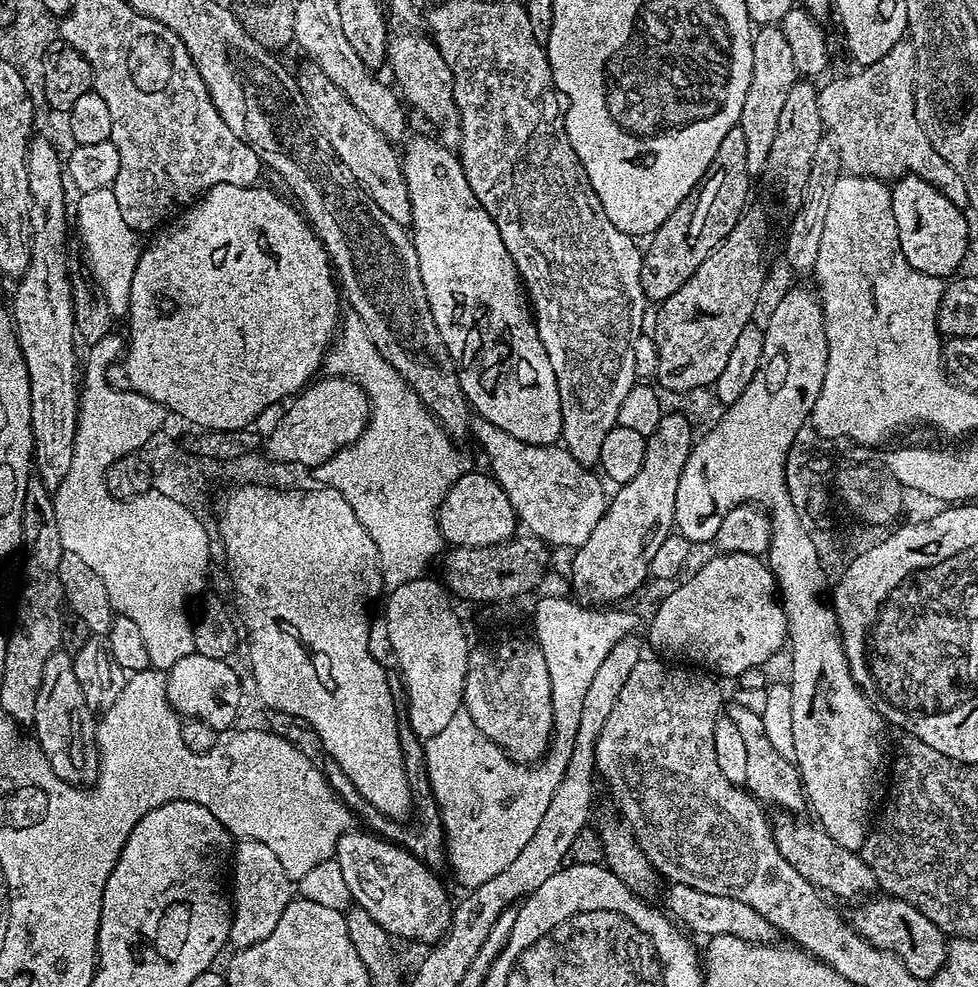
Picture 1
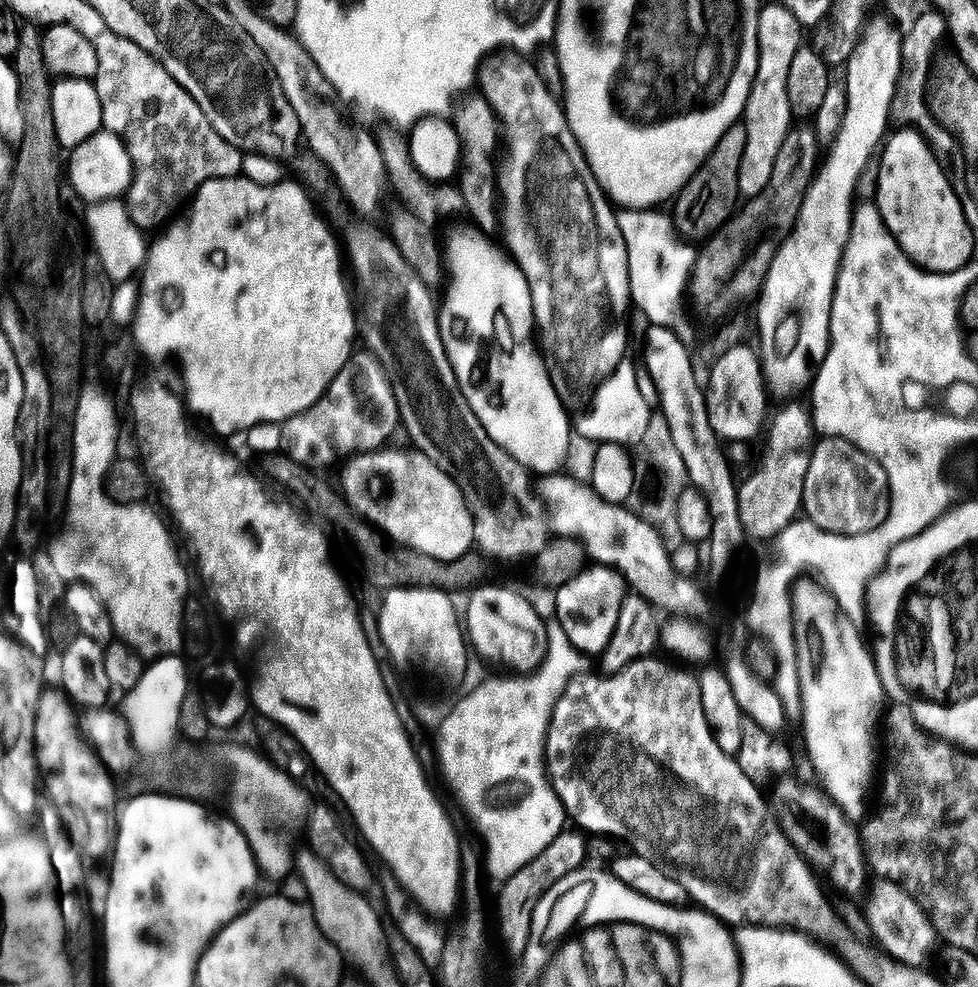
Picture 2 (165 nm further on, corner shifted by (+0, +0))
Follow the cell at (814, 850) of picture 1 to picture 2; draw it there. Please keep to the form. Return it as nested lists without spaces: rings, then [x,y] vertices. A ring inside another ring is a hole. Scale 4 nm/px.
[[[883,878],[873,881],[867,889],[868,901],[864,904],[864,920],[872,931],[871,939],[898,963],[909,964],[917,970],[923,969],[923,964],[932,956],[932,947],[938,944],[936,927],[928,921],[927,914],[918,906],[918,902],[914,902],[914,898],[902,890],[902,886]]]

